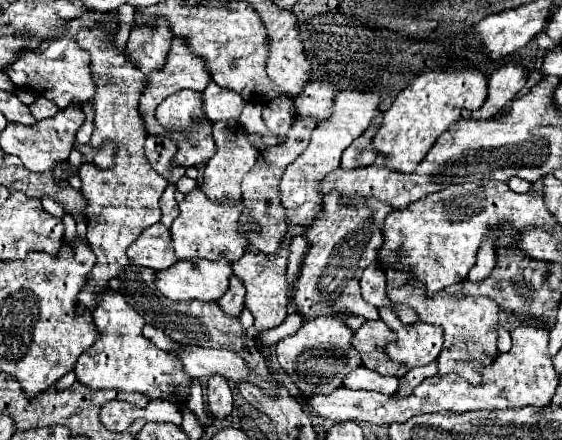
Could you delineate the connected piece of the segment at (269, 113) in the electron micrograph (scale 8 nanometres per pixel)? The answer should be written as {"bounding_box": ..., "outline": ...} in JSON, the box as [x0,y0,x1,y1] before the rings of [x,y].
{"bounding_box":[263,99,293,135],"outline":[[[273,99],[263,105],[263,121],[265,125],[279,135],[287,135],[293,121],[293,101],[289,99]]]}

